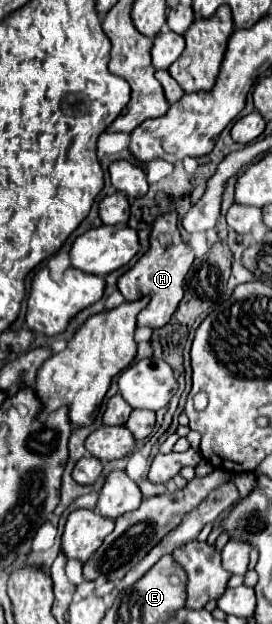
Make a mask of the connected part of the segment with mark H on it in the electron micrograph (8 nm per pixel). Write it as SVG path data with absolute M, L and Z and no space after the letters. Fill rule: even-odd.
M177 213L161 215L151 231L151 247L149 251L133 265L133 269L119 277L119 291L123 293L125 301L137 301L137 297L149 297L149 305L137 315L139 327L159 329L169 323L171 315L175 313L179 301L183 299L183 281L193 265L193 251L181 241L177 229Z

